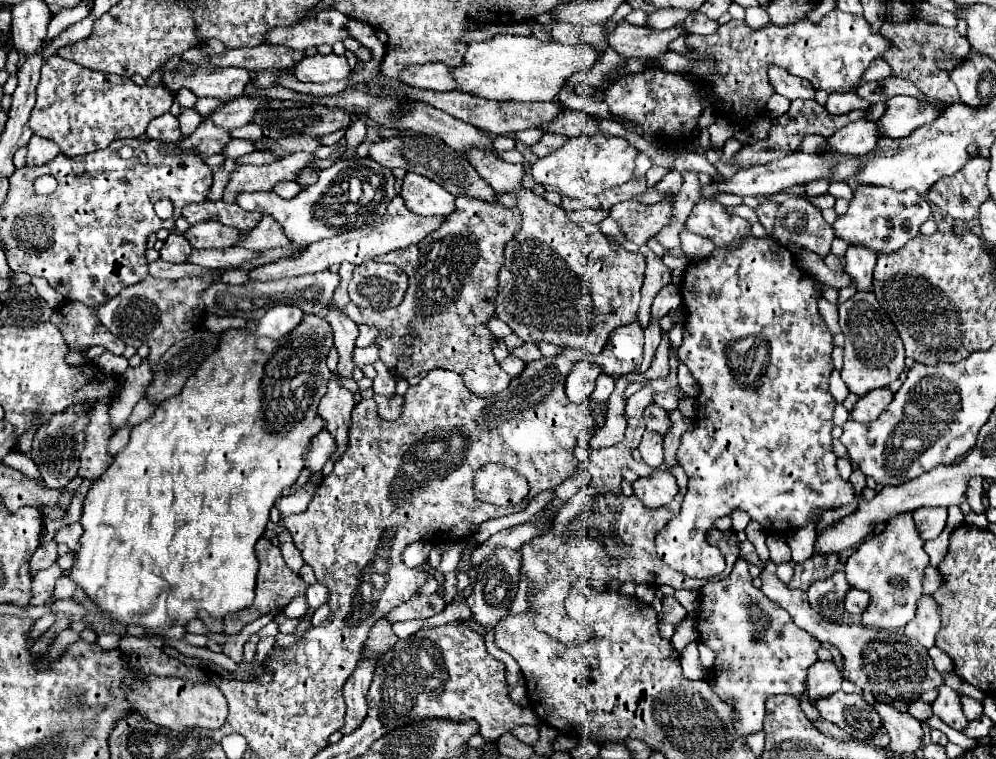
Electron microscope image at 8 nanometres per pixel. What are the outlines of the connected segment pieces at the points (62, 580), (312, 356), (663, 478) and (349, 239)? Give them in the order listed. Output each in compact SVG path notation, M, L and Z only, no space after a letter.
M66 574L60 576L60 578L56 580L56 590L54 590L54 594L56 594L60 600L64 600L64 598L72 598L74 590L76 590L76 584L74 584Z
M316 314L304 316L298 328L290 332L290 336L282 336L282 340L258 340L254 332L250 330L228 330L220 336L222 344L218 344L218 352L214 356L208 356L190 380L186 380L182 392L178 396L168 398L158 406L158 410L140 426L134 426L130 432L128 446L114 456L114 464L98 478L92 488L88 490L88 496L84 500L84 512L80 518L80 524L84 528L82 534L82 548L76 552L76 564L72 572L68 574L82 590L92 598L94 604L98 604L102 610L110 612L118 622L122 624L140 624L148 630L148 634L160 634L154 636L156 642L166 640L182 640L186 630L184 624L192 618L196 618L196 612L206 610L214 618L222 618L228 612L238 612L242 608L248 608L254 602L254 586L256 586L256 572L258 572L258 560L254 554L254 544L260 538L260 534L266 530L268 514L274 502L280 498L282 490L292 486L304 468L302 452L308 448L312 436L316 436L320 430L326 428L326 420L318 416L318 402L326 394L328 380L332 378L332 372L326 366L326 354L330 348L334 348L334 334L326 320L322 320Z
M658 468L652 476L636 480L632 486L638 500L642 500L642 504L650 510L668 506L670 500L678 494L676 478L666 468Z
M394 196L394 200L386 208L386 214L382 218L378 218L374 224L368 224L368 226L358 228L358 230L344 232L342 236L334 236L334 238L328 238L328 240L320 240L316 244L310 244L300 258L294 258L294 260L288 258L288 260L280 260L280 262L272 262L272 264L254 268L254 270L248 272L248 278L250 280L278 280L278 278L286 278L286 276L316 274L316 272L328 270L334 264L338 266L342 262L362 264L366 260L372 260L376 256L382 256L386 252L392 252L392 250L400 250L400 248L408 248L412 244L418 244L422 238L426 238L430 232L434 232L442 222L444 222L444 218L440 218L440 216L424 218L424 216L416 216L416 214L408 212L408 208L404 206L402 196Z

